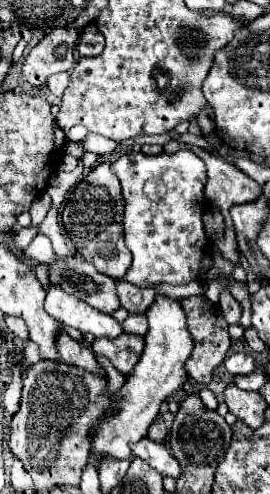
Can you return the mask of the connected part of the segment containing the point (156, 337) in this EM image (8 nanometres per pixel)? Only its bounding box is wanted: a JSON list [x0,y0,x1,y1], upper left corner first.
[91,296,193,464]

